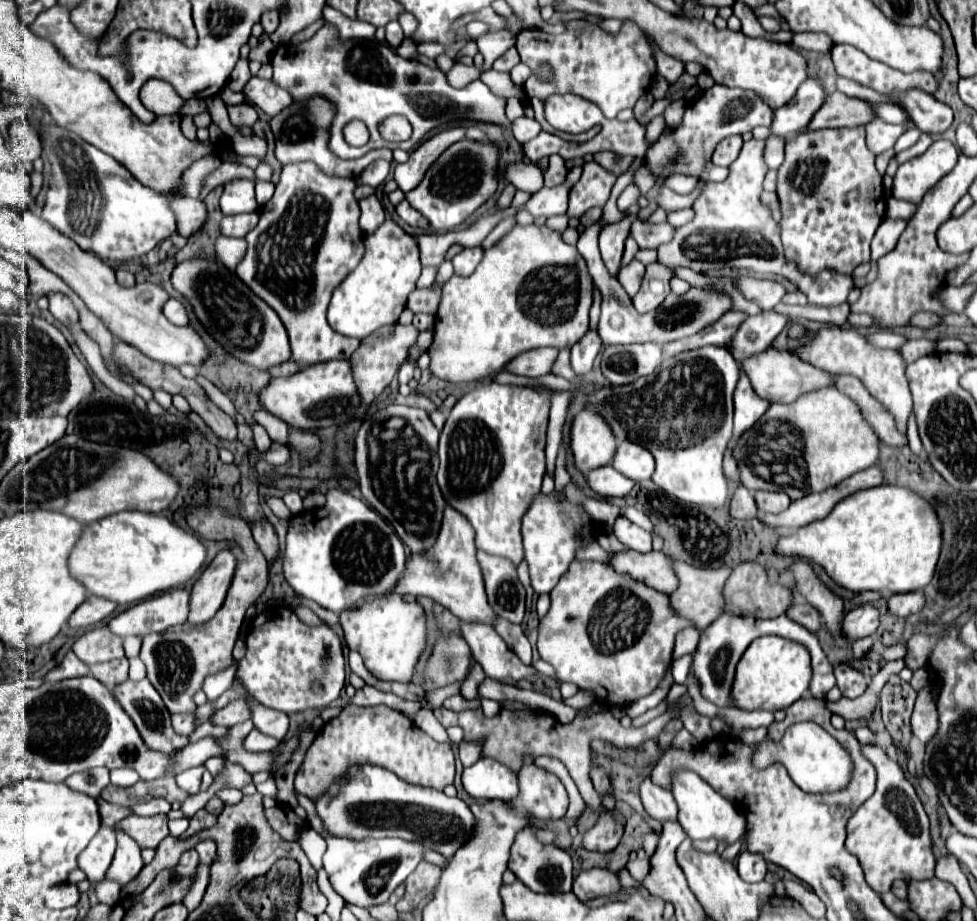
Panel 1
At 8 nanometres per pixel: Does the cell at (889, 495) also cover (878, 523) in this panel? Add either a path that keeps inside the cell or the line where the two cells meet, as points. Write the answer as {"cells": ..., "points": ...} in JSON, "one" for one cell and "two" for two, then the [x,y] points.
{"cells":"one","points":[[876,507]]}

